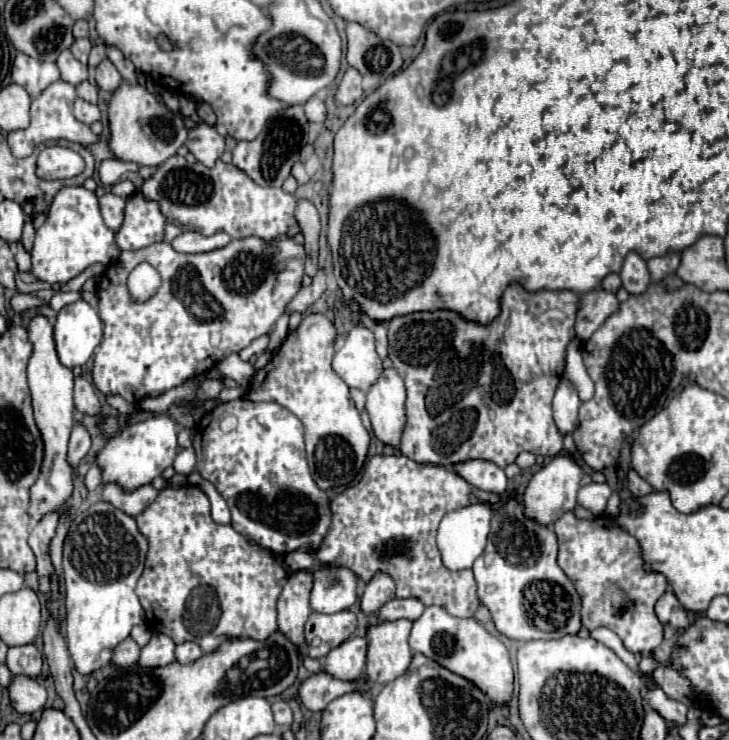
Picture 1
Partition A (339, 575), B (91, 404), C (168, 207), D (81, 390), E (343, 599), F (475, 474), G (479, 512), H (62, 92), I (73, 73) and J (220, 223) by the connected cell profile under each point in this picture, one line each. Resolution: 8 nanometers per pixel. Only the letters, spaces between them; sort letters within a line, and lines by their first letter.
A E
B D
C J
F
G
H
I

